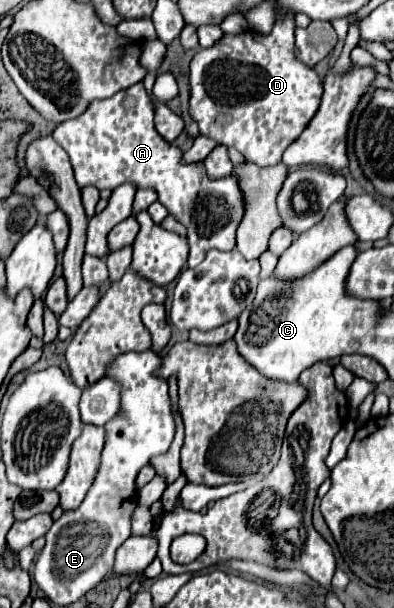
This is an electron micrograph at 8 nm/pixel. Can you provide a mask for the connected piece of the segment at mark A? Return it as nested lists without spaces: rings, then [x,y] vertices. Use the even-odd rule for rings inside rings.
[[[138,81],[128,89],[118,91],[110,99],[92,101],[86,111],[74,119],[58,123],[52,131],[56,143],[68,153],[70,163],[76,173],[76,183],[80,187],[94,185],[96,189],[116,189],[122,183],[134,183],[138,189],[154,189],[158,193],[158,201],[188,229],[188,267],[196,267],[202,263],[208,249],[230,251],[236,247],[236,229],[244,217],[244,193],[240,189],[240,181],[236,175],[226,175],[220,179],[208,177],[204,163],[184,163],[184,153],[180,147],[168,143],[154,127],[154,103],[146,93],[144,85]]]

